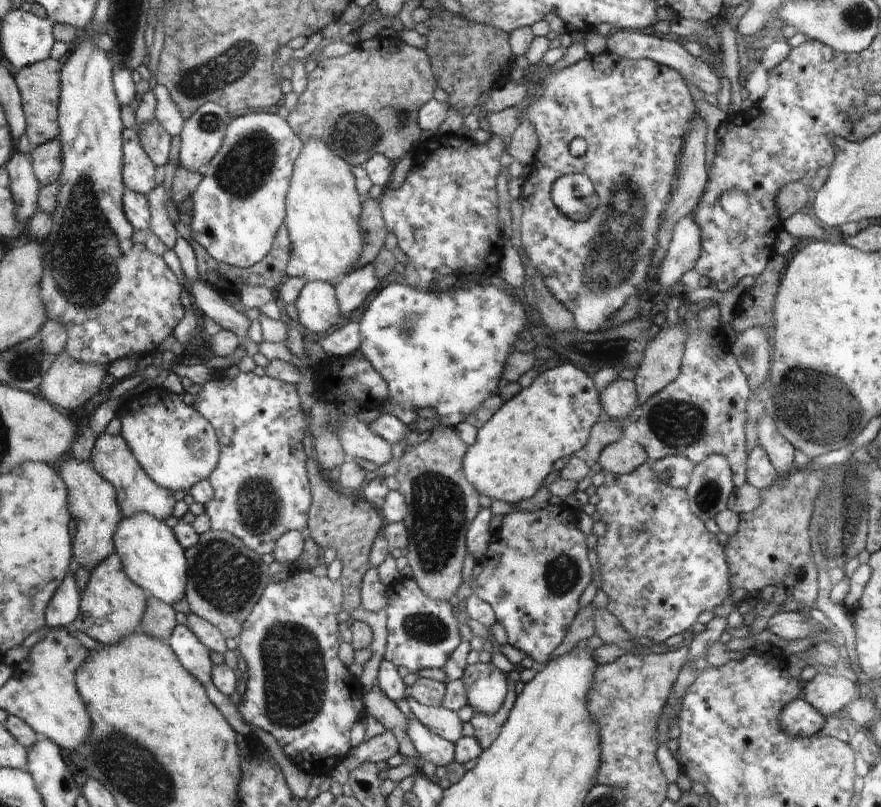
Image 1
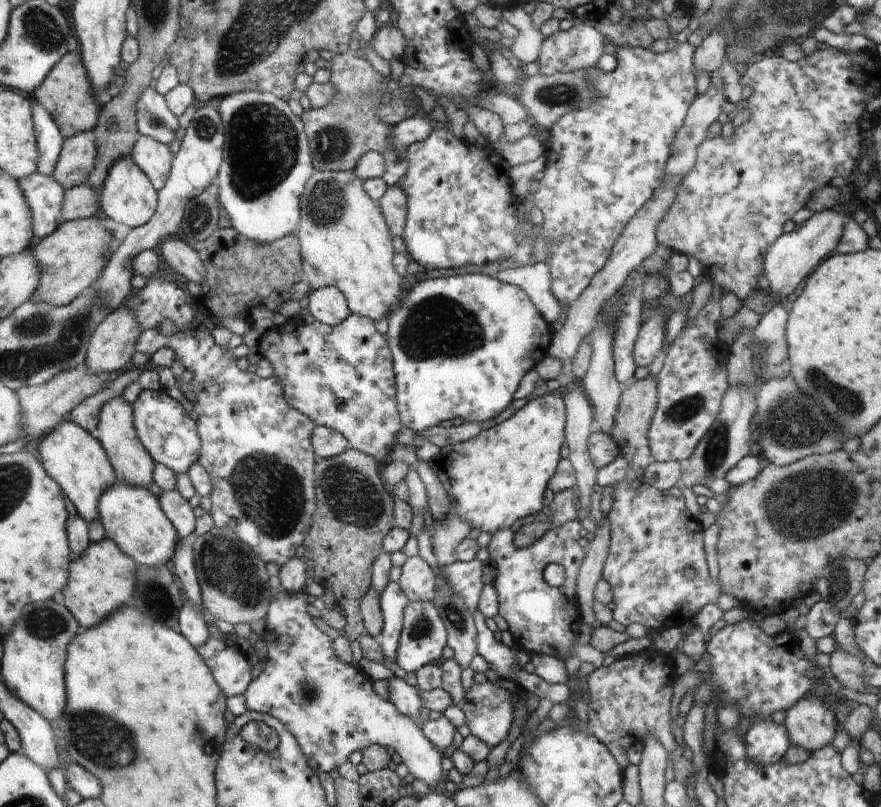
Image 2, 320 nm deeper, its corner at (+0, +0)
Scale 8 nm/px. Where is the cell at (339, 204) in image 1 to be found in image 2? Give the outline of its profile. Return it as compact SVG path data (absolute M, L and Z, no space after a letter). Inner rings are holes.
M318 171L312 173L302 198L301 216L296 230L302 247L304 280L310 289L339 287L351 303L351 311L378 320L387 317L403 300L402 278L395 269L393 236L380 206L367 194L363 179L352 171Z

